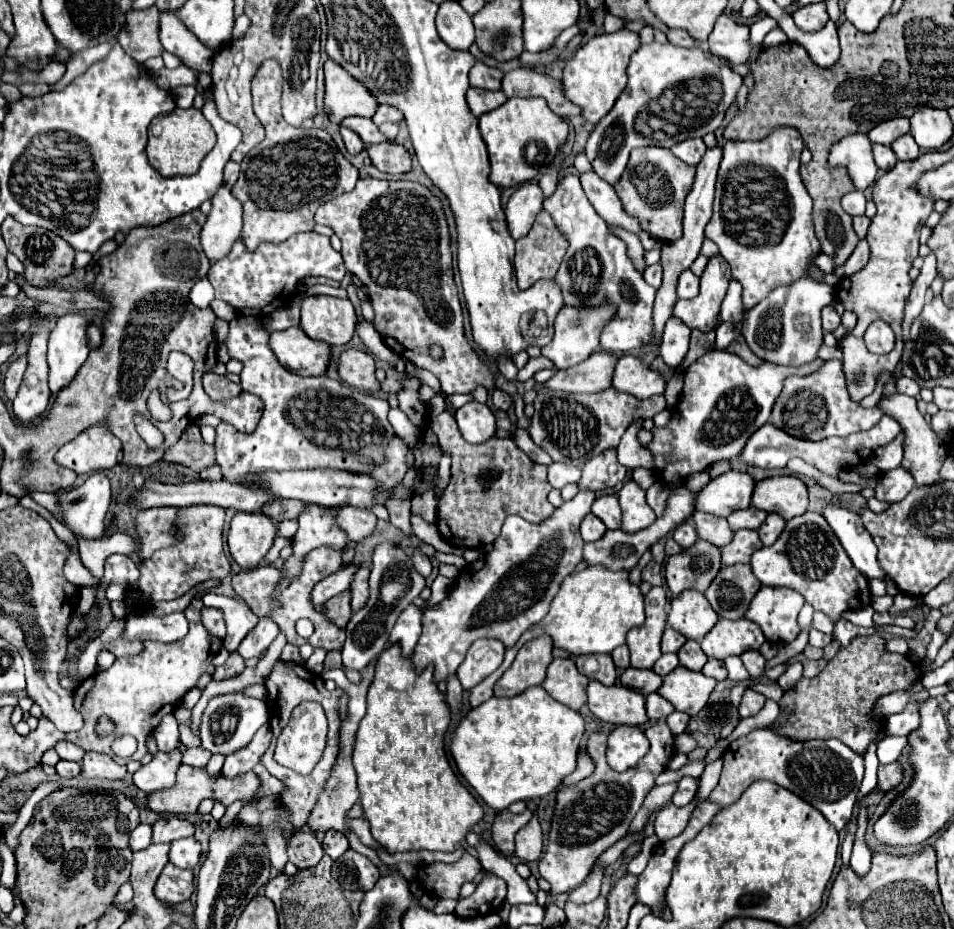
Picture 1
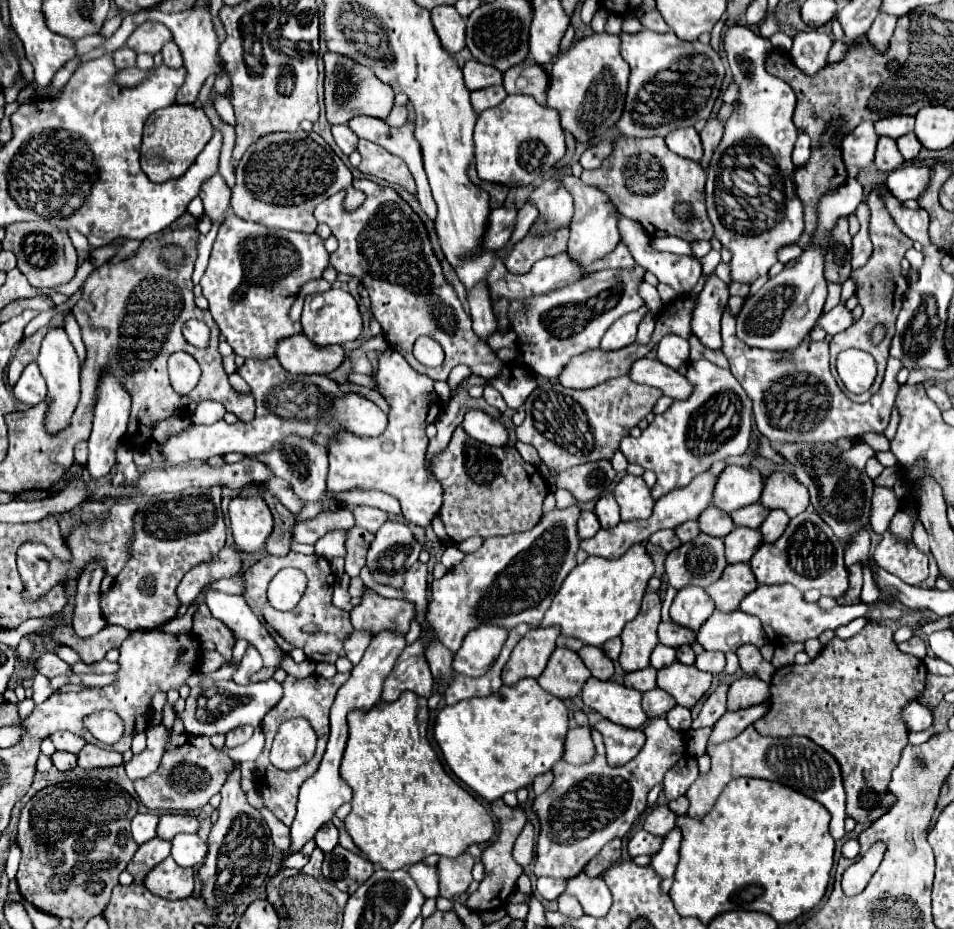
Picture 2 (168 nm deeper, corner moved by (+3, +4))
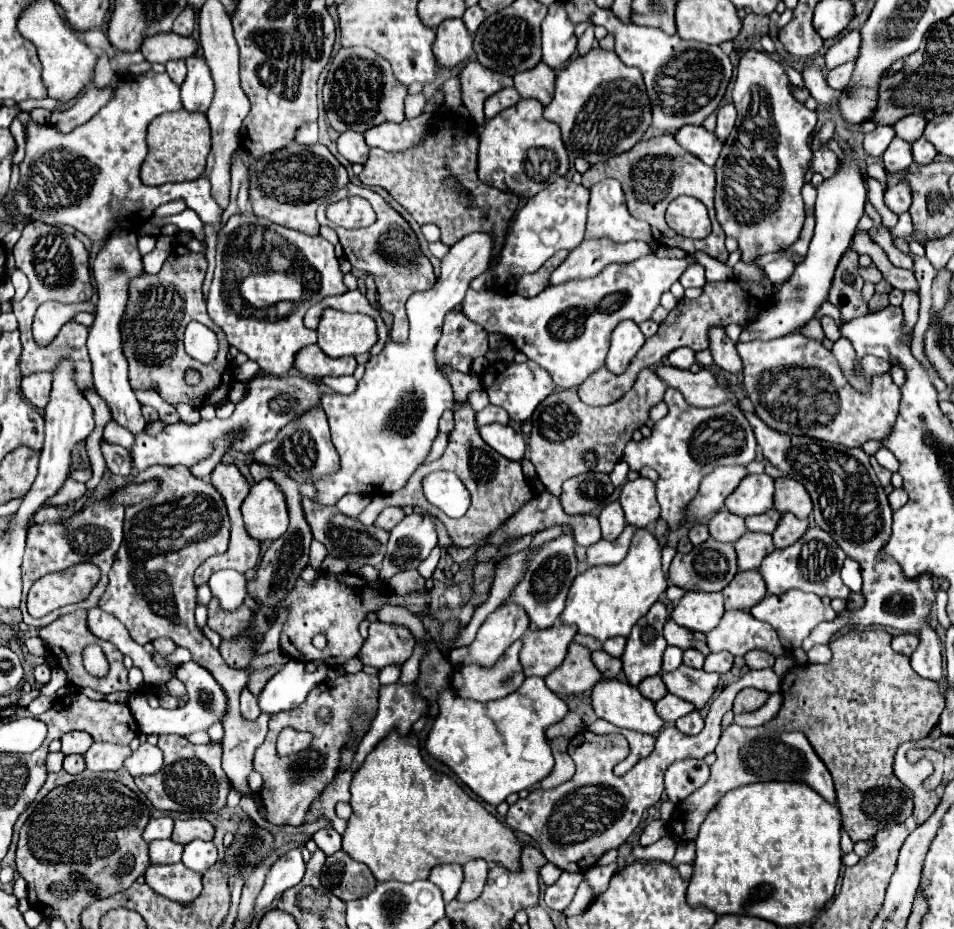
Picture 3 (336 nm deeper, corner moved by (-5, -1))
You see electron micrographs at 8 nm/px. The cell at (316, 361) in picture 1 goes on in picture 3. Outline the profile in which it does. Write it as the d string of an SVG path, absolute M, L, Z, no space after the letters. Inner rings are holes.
M314 344L314 346L306 346L300 352L296 352L294 368L308 378L344 376L344 374L354 374L356 358L354 356L330 358L320 350L318 344Z

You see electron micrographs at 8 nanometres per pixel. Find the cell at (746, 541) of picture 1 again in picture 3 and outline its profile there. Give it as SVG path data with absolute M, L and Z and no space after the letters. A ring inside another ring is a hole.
M746 532L740 540L734 542L738 554L738 568L740 570L754 570L760 566L762 558L774 550L770 534Z

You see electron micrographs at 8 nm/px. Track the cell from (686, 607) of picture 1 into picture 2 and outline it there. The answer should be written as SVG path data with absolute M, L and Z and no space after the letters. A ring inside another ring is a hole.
M684 587L672 601L670 617L674 623L698 631L714 609L710 595L702 587Z

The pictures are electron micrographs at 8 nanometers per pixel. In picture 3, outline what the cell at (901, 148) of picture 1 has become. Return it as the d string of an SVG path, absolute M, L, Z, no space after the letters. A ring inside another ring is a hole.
M918 138L916 142L912 142L912 156L914 156L914 162L918 164L930 164L936 158L936 150L932 148L930 142L926 142L924 138Z

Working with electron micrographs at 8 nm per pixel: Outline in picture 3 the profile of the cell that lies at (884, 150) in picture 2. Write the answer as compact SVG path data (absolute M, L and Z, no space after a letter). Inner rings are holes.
M894 138L890 142L890 146L886 148L884 156L884 168L886 172L902 172L902 170L908 170L910 164L914 162L912 160L912 152L910 152L910 144L900 140L900 138Z

